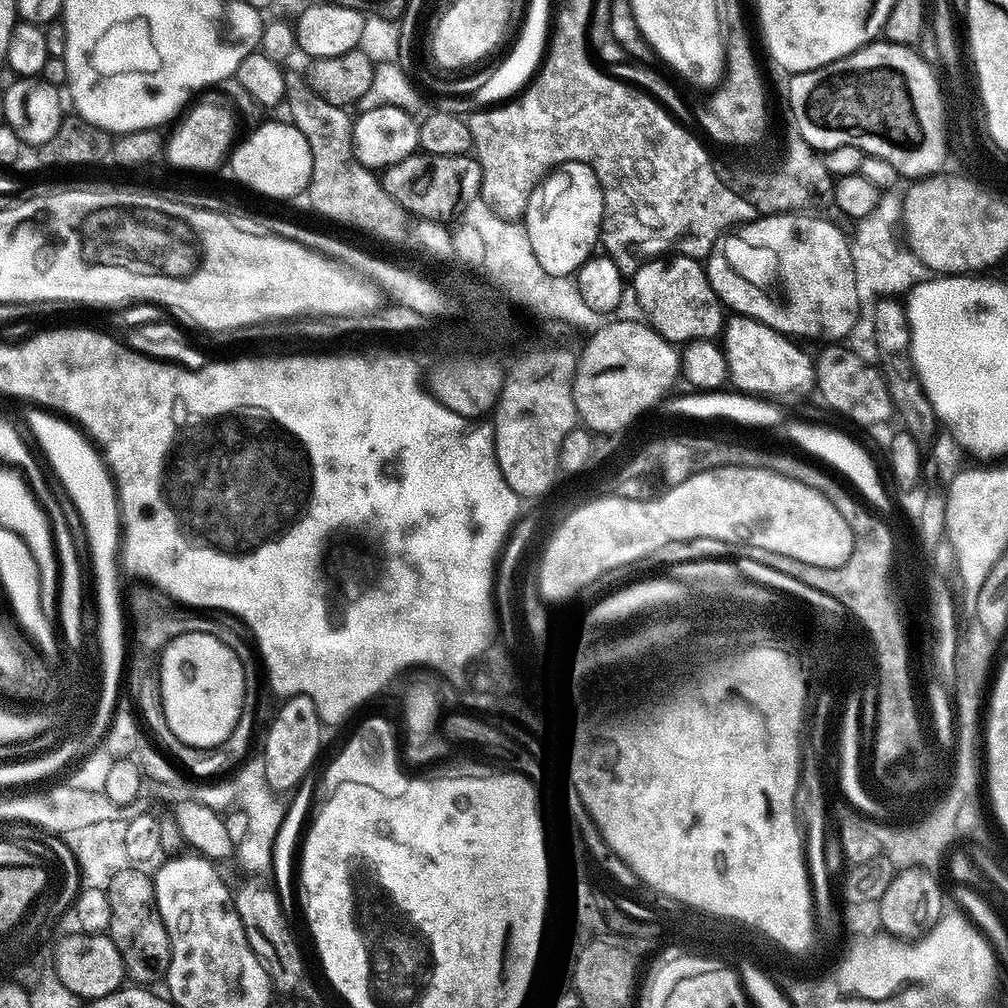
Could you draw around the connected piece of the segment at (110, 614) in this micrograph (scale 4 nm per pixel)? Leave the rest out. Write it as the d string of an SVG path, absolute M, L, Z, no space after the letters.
M39 406L29 407L29 412L25 414L24 420L28 423L28 428L32 431L32 436L36 439L38 447L44 451L44 456L48 459L48 464L52 467L55 479L70 494L74 506L84 523L84 533L88 539L86 549L87 555L92 555L92 576L96 579L96 606L94 606L94 616L104 616L104 656L108 656L108 664L116 668L116 660L126 660L126 650L124 650L124 620L126 624L126 612L122 606L122 594L120 598L120 576L121 569L118 567L118 553L122 548L122 525L120 523L120 501L116 499L116 485L112 482L112 474L108 470L104 457L98 451L91 439L75 423L53 414Z

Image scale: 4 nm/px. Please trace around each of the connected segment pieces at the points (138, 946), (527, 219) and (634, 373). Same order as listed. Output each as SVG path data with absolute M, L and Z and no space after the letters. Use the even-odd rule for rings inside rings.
M139 867L122 868L107 877L106 891L110 906L110 920L106 935L118 950L124 964L124 975L133 985L152 986L168 971L170 942L166 926L158 914L156 885L153 877ZM132 979L132 980L131 980Z
M582 162L561 164L559 168L548 173L539 186L528 196L528 205L522 217L524 233L530 238L530 250L534 250L534 258L538 258L538 266L551 276L572 276L597 251L600 238L600 223L604 221L604 195L602 186L590 170Z
M636 320L601 323L575 357L572 394L576 415L593 433L623 433L635 416L647 408L655 409L669 395L668 387L678 380L677 349L647 322Z

